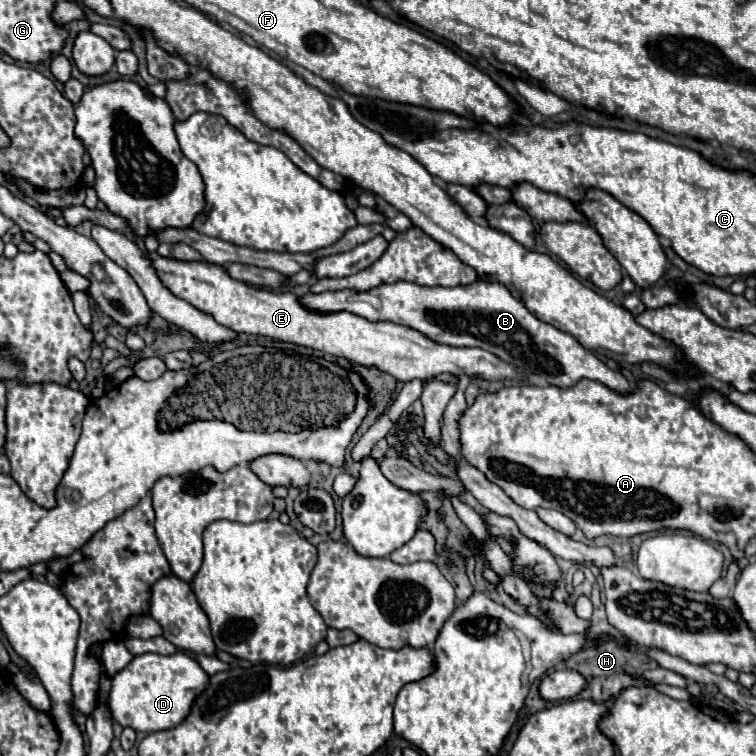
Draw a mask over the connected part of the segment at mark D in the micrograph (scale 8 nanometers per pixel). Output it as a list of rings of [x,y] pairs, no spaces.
[[[144,653],[134,657],[122,671],[112,677],[108,707],[112,719],[122,727],[130,727],[138,733],[164,731],[184,721],[184,715],[188,715],[188,707],[192,707],[194,697],[204,691],[204,683],[208,683],[208,675],[198,665],[198,661],[186,653]]]

